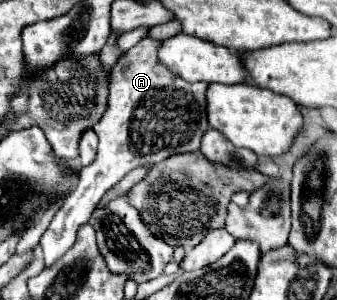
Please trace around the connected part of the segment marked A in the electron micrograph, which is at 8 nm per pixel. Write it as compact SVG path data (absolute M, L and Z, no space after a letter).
M142 38L114 64L108 84L108 106L98 124L94 124L94 132L100 138L98 154L92 164L80 168L78 184L66 196L40 240L46 266L54 264L74 244L78 226L88 222L104 192L118 184L130 170L162 162L172 154L200 150L200 140L208 130L204 96L208 84L190 84L174 76L156 60L156 48L156 40Z

